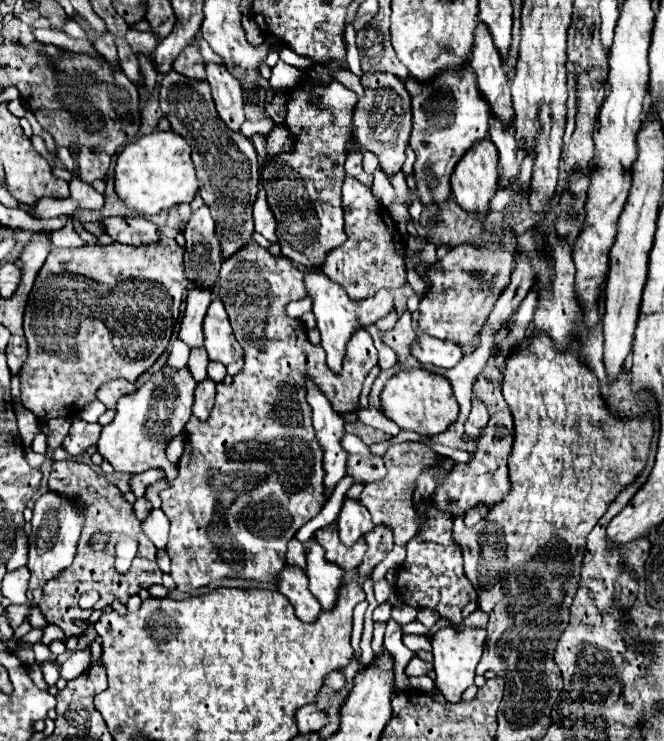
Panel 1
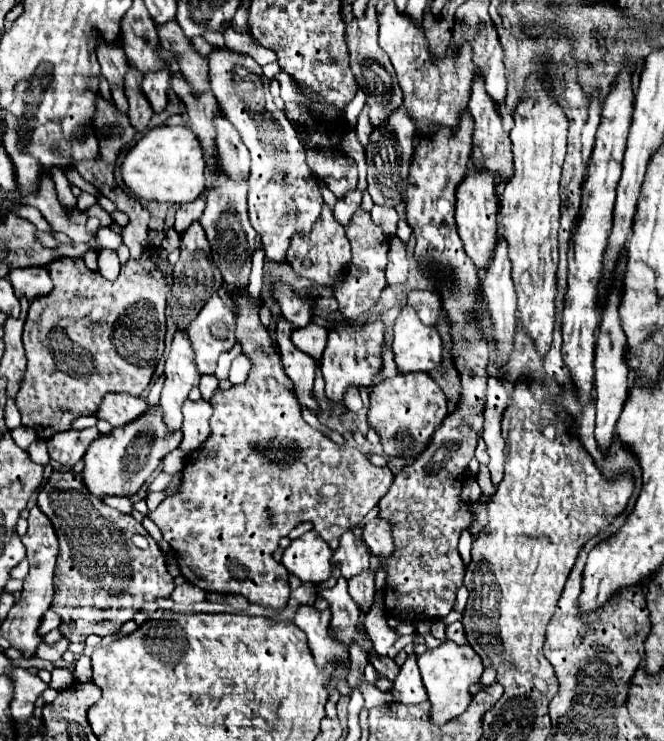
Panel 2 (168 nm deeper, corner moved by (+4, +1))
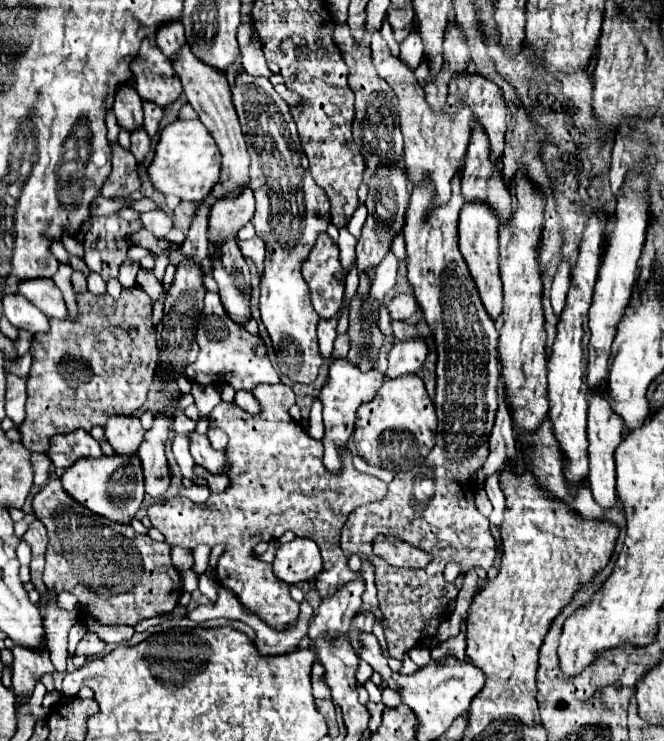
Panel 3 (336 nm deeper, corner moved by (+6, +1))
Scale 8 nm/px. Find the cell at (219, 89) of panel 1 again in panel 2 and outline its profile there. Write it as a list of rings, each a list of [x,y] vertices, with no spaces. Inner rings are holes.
[[[222,111],[214,113],[212,123],[216,127],[216,143],[218,143],[218,151],[220,151],[222,169],[232,179],[248,177],[250,155],[248,155],[248,149],[238,135],[238,129],[222,115]]]

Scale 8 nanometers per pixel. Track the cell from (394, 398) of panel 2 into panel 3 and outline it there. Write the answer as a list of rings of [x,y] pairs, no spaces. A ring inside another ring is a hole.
[[[404,375],[396,379],[386,379],[376,393],[376,397],[362,405],[358,411],[358,421],[354,429],[354,443],[356,443],[356,455],[362,457],[368,465],[376,465],[382,469],[390,469],[394,473],[400,471],[410,471],[412,467],[418,467],[424,463],[426,455],[434,447],[434,437],[436,437],[436,411],[434,411],[434,401],[428,397],[424,383],[418,375]]]

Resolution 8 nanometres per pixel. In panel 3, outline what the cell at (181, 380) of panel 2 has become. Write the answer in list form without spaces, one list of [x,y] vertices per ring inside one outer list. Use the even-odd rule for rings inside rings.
[[[158,415],[154,419],[154,427],[146,431],[144,441],[138,449],[138,457],[142,463],[142,471],[144,471],[146,493],[154,499],[166,497],[166,489],[172,479],[172,473],[166,461],[166,453],[164,453],[164,443],[168,437],[170,423],[172,423],[170,415]]]

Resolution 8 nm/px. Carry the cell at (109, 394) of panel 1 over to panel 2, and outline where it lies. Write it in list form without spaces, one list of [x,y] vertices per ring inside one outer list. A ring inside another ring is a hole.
[[[110,393],[102,399],[102,405],[96,413],[98,419],[106,419],[110,425],[120,427],[134,421],[138,415],[146,413],[148,405],[142,397],[130,397],[126,393]]]

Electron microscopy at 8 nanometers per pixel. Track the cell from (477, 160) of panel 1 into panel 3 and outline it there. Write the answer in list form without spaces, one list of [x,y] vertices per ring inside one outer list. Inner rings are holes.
[[[466,203],[460,213],[460,253],[468,265],[468,271],[478,287],[480,301],[484,301],[484,309],[498,321],[502,313],[502,283],[498,275],[498,219],[496,213],[486,203]]]

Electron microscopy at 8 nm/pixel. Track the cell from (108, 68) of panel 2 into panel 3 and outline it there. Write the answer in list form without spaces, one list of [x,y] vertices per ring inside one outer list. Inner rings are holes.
[[[122,87],[118,93],[116,93],[116,101],[114,101],[114,107],[112,107],[114,115],[116,115],[116,121],[122,129],[126,131],[136,131],[144,125],[144,119],[142,119],[142,99],[140,95],[136,95],[136,89],[134,87]]]

